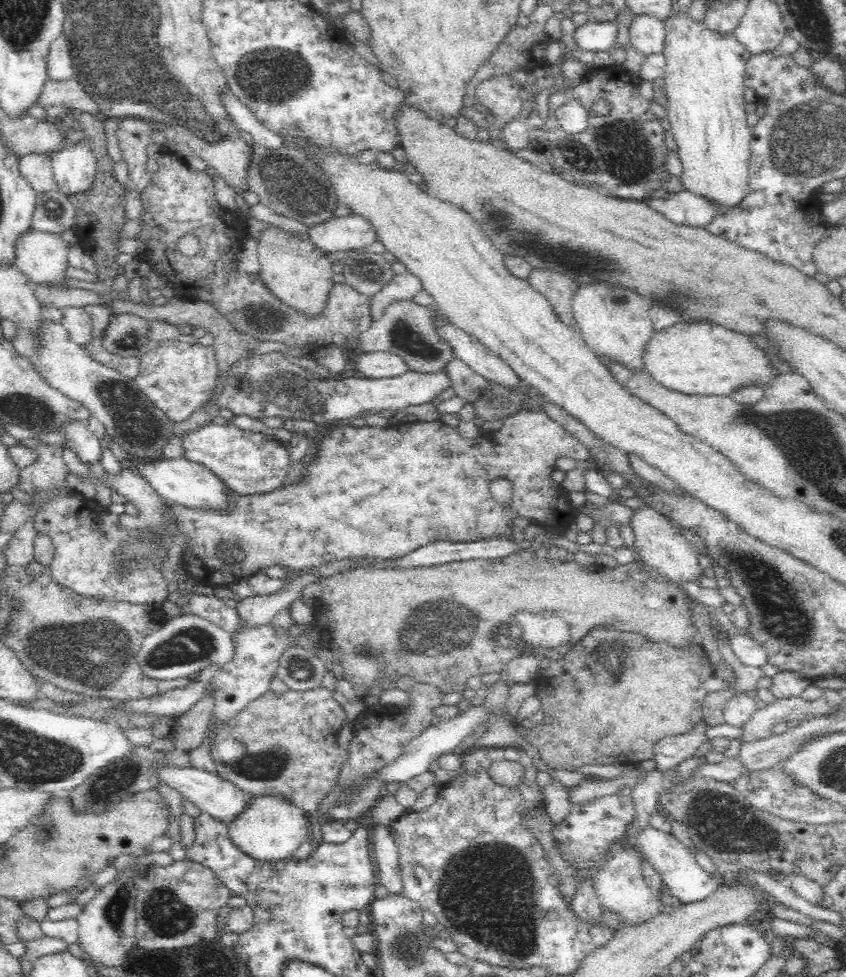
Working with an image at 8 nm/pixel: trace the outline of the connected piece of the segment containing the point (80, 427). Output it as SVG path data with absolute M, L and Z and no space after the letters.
M74 424L68 428L68 448L72 450L84 464L100 466L102 447L98 438L83 424Z

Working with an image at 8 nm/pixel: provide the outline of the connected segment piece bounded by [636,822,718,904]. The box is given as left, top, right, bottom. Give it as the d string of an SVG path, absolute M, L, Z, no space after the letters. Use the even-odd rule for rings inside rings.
M648 822L642 825L636 834L636 848L639 854L661 876L667 892L673 896L676 903L693 904L706 900L718 888L718 879L711 878L698 866L695 855L675 836L658 830Z

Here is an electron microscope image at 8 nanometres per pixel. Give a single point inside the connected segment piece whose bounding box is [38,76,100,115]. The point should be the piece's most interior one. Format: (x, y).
(70, 92)

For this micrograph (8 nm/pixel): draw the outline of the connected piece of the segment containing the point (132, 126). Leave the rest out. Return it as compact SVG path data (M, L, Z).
M123 117L118 119L117 139L127 164L129 175L126 188L142 194L152 184L152 174L146 169L147 147L152 142L152 122L146 119Z

